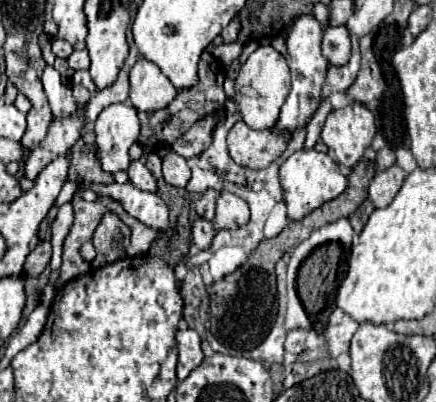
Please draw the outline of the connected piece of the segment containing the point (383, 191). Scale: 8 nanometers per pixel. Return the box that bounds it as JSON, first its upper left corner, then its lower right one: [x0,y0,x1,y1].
[368,164,408,208]

